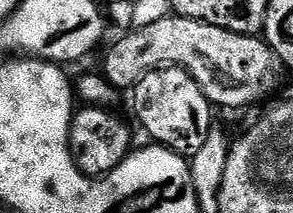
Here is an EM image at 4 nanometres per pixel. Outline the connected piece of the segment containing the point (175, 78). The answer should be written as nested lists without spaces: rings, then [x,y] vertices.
[[[162,68],[151,70],[144,74],[137,85],[132,87],[133,110],[137,113],[137,118],[141,121],[141,126],[150,134],[152,141],[159,146],[165,146],[168,150],[173,150],[182,156],[192,156],[203,148],[207,140],[209,131],[214,129],[213,122],[214,107],[205,99],[205,93],[199,88],[199,84],[193,77],[180,68]]]

